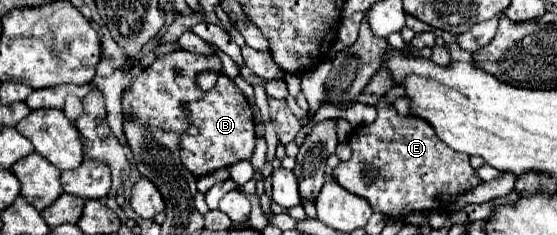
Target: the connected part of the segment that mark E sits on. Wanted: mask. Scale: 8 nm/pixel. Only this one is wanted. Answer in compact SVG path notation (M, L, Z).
M385 96L379 100L377 118L369 126L357 126L351 132L349 146L353 148L353 156L347 162L341 162L333 176L335 180L349 192L363 196L375 212L381 212L389 218L405 218L409 212L429 212L429 210L447 210L451 202L473 188L477 188L483 180L479 180L477 172L469 164L467 154L459 154L451 150L445 142L439 140L429 122L419 116L401 116Z

